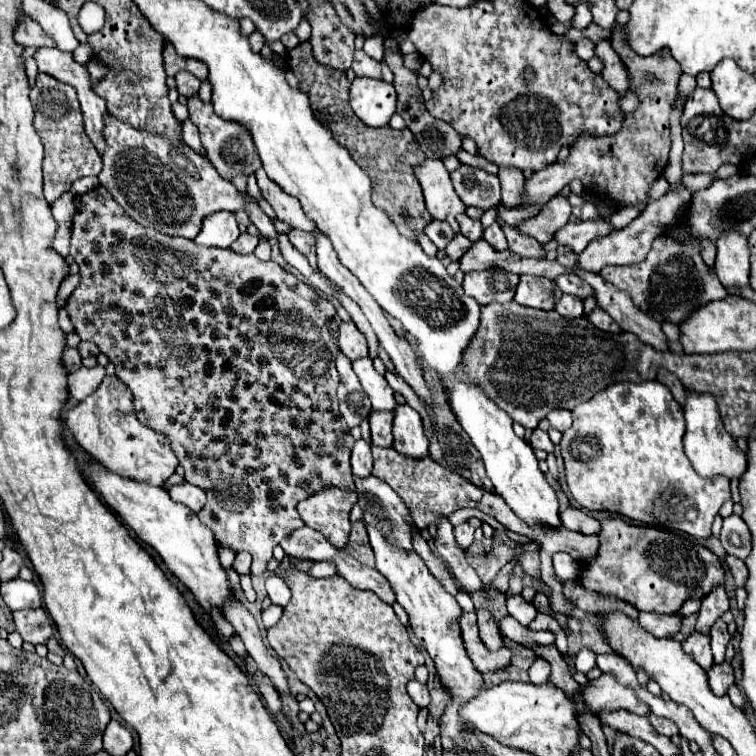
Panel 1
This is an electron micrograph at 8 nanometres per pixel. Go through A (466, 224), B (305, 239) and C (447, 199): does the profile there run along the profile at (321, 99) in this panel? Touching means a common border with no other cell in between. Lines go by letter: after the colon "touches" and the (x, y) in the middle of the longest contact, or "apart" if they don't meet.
A: apart
B: apart
C: touches (421, 188)

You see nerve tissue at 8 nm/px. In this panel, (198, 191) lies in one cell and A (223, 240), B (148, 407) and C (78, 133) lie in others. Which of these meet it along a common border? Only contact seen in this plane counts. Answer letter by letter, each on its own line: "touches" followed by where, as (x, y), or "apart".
A: touches (211, 214)
B: touches (138, 221)
C: touches (101, 164)

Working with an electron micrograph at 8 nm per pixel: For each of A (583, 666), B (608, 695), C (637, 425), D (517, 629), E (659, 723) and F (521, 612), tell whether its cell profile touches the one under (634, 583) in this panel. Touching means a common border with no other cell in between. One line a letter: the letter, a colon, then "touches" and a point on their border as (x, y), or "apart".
A: apart
B: apart
C: touches (656, 528)
D: apart
E: apart
F: apart

